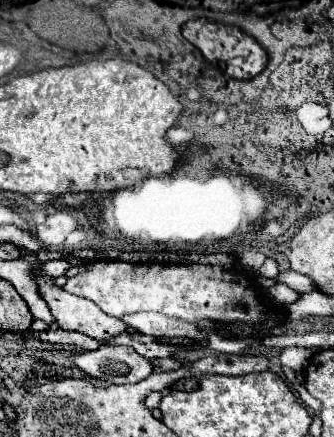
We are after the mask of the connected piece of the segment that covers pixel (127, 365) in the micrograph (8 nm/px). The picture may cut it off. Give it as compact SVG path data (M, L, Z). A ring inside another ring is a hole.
M99 346L97 350L87 350L87 352L81 352L79 356L75 356L73 364L87 376L101 380L105 384L135 384L151 374L149 360L139 356L129 346Z

